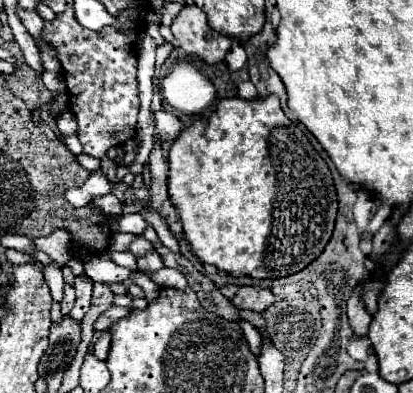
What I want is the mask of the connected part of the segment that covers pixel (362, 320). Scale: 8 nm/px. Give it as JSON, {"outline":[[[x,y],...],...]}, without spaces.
{"outline":[[[355,289],[351,299],[347,301],[347,317],[349,317],[349,323],[351,323],[351,329],[357,337],[365,337],[367,331],[369,331],[369,323],[371,323],[371,315],[365,311],[363,303],[361,303],[361,295],[359,291]]]}

